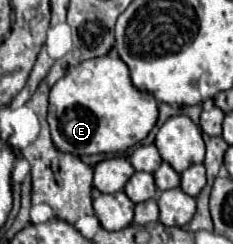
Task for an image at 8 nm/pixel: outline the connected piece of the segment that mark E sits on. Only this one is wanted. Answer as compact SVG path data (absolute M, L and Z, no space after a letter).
M105 55L79 63L51 87L47 121L53 145L63 153L77 157L117 153L149 135L157 121L157 101L133 87L119 55Z

